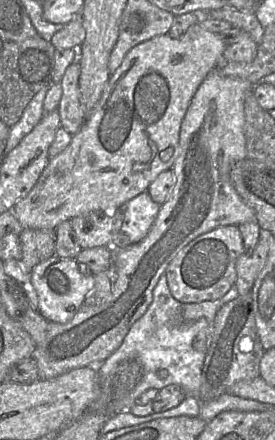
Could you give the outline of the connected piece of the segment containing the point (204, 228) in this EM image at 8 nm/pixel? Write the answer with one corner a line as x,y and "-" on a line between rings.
220,67
209,73
200,84
181,124
179,154
172,167
175,185
169,198
161,205
144,239
124,249
112,249
112,288
107,298
99,305
83,304
66,324
48,322
45,339
36,345
32,354
40,379
52,379
77,368
97,366
113,354
121,346
132,325
148,309
160,276
165,274
170,262
193,239
220,226
257,222
255,212
238,195
230,178
233,166
247,158
244,103
253,88
254,85
248,81
224,76

